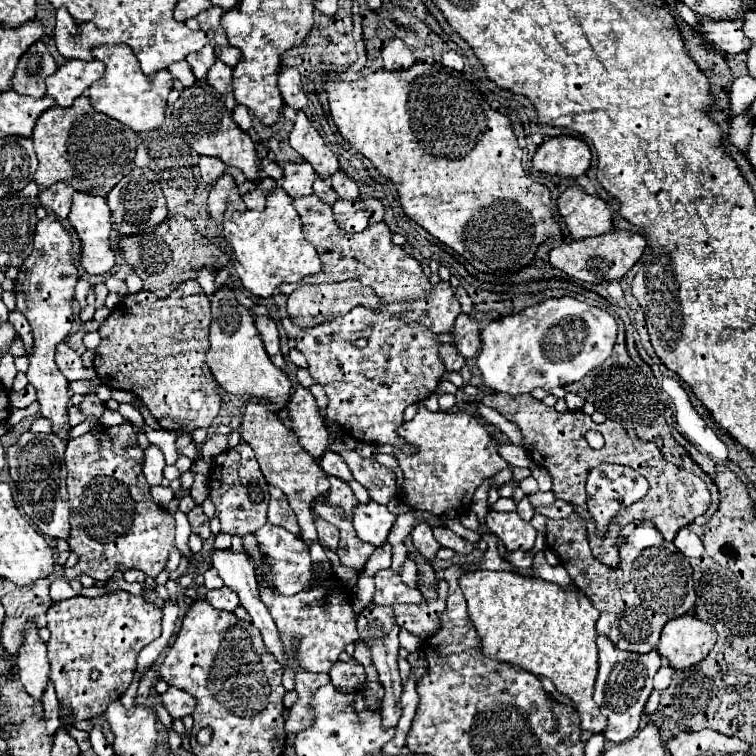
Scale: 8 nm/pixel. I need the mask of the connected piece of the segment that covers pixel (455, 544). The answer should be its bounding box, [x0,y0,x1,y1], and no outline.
[433,528,473,554]

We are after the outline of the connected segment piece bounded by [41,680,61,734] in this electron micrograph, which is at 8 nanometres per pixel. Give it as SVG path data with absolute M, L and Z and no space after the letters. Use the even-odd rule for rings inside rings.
M51 680L47 682L47 688L45 688L45 694L43 694L43 708L45 708L45 720L47 720L47 730L53 734L61 720L59 720L59 702L57 702L57 696L55 696L55 690L53 690L53 684Z

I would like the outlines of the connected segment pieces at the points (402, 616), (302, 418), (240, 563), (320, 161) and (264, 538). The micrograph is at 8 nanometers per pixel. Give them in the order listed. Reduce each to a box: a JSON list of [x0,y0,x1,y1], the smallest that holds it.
[[395,598,443,638],[289,384,329,460],[211,550,289,668],[289,112,339,180],[255,524,313,596]]

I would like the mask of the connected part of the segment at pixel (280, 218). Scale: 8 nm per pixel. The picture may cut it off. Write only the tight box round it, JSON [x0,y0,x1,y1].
[223,186,321,298]

